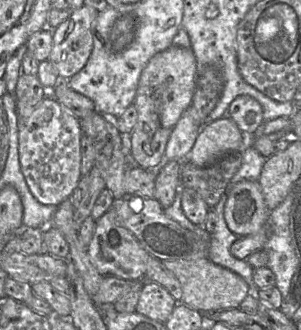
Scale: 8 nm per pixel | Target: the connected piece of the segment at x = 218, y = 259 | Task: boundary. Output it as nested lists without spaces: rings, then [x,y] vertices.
[[[228,184],[219,202],[212,209],[217,215],[217,223],[215,230],[210,234],[208,258],[216,265],[227,268],[240,275],[249,285],[250,293],[256,293],[257,296],[259,289],[256,288],[253,281],[254,269],[247,261],[239,260],[234,257],[230,251],[231,245],[242,237],[229,230],[224,217],[225,203],[235,185],[236,184]]]

